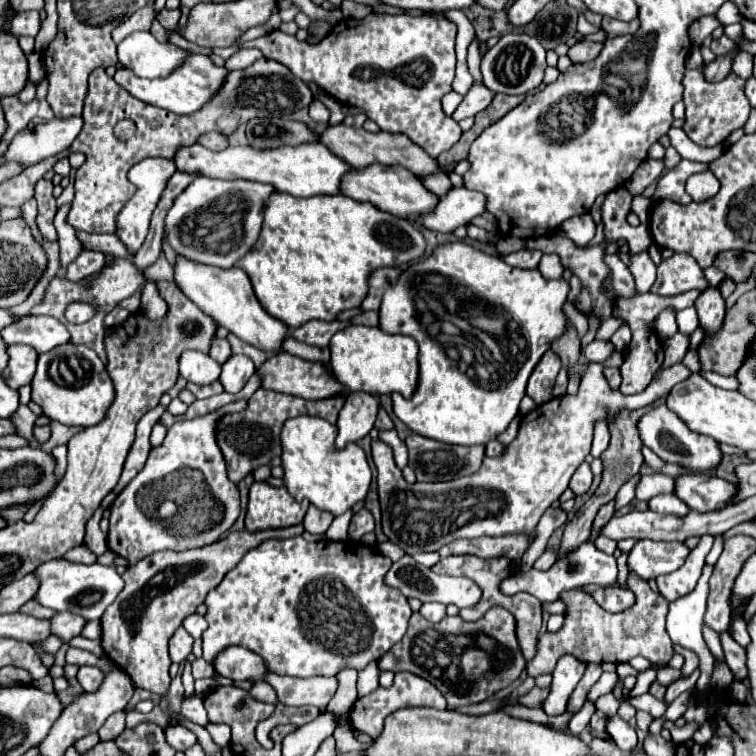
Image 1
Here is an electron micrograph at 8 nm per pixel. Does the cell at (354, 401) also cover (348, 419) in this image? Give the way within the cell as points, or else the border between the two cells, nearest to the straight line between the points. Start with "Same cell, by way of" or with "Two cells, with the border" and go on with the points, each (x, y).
Same cell, by way of (352, 409)

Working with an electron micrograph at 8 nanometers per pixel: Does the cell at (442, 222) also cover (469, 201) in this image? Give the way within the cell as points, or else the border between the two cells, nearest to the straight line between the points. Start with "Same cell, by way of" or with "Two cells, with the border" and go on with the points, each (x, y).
Same cell, by way of (457, 213)

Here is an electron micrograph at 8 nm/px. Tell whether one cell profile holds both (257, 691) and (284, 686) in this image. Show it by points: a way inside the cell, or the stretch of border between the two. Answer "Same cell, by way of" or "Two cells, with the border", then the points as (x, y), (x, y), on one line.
Two cells, with the border (264, 680), (267, 684), (270, 684), (275, 689), (275, 692), (278, 696), (278, 703)

